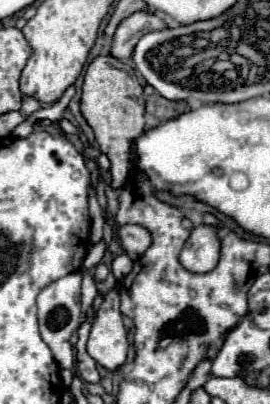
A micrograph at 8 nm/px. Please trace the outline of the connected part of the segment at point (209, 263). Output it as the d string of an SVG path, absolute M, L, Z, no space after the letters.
M200 224L192 230L184 250L180 254L180 264L188 272L204 274L216 268L220 258L220 226Z

